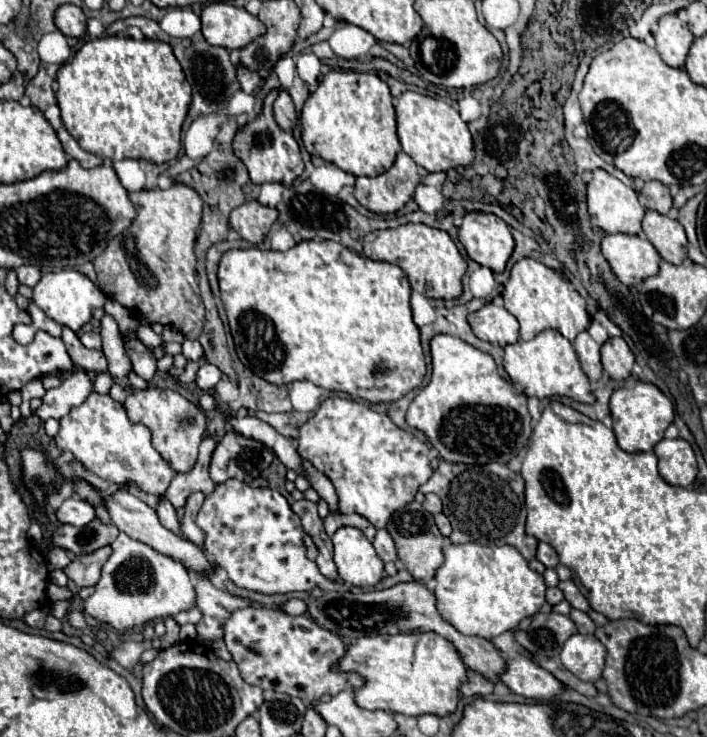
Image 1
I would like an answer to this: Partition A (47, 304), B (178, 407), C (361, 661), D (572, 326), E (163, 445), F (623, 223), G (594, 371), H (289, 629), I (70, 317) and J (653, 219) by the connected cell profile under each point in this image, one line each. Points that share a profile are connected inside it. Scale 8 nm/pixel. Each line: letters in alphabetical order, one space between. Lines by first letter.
A I
B E
C
D
F
G
H
J

